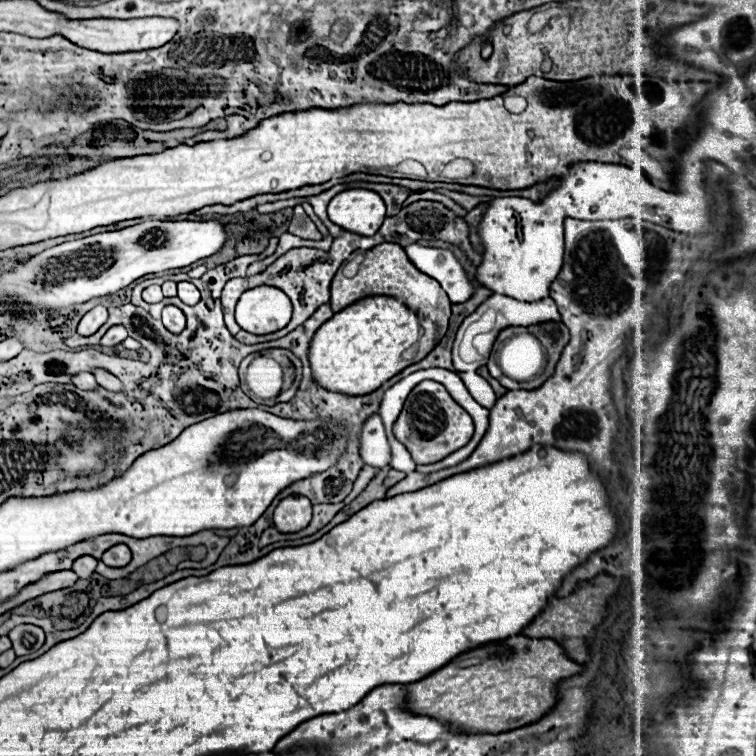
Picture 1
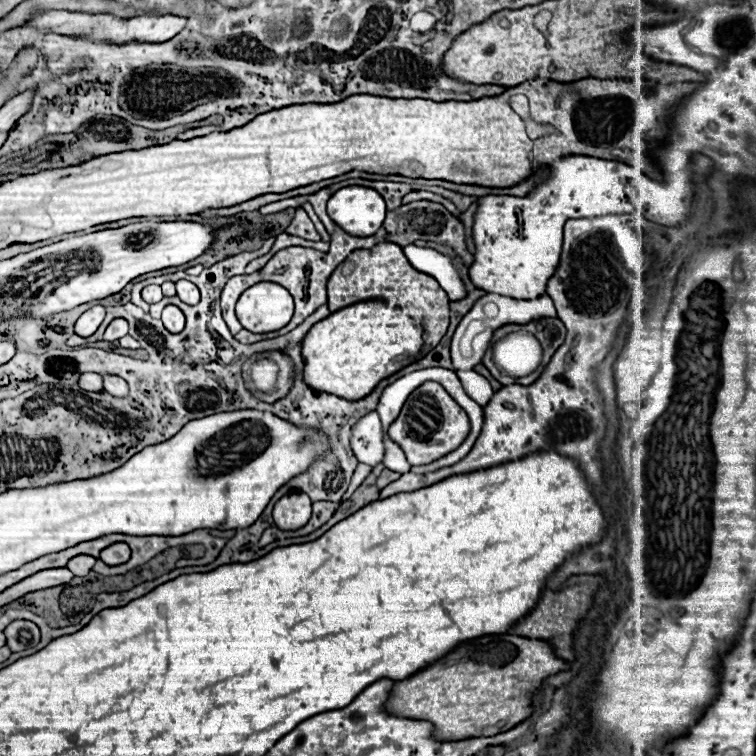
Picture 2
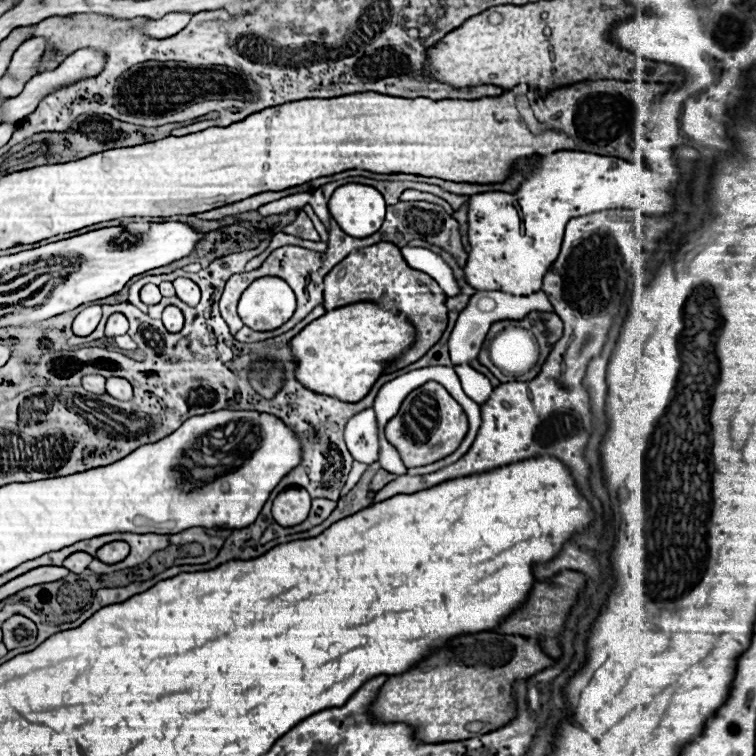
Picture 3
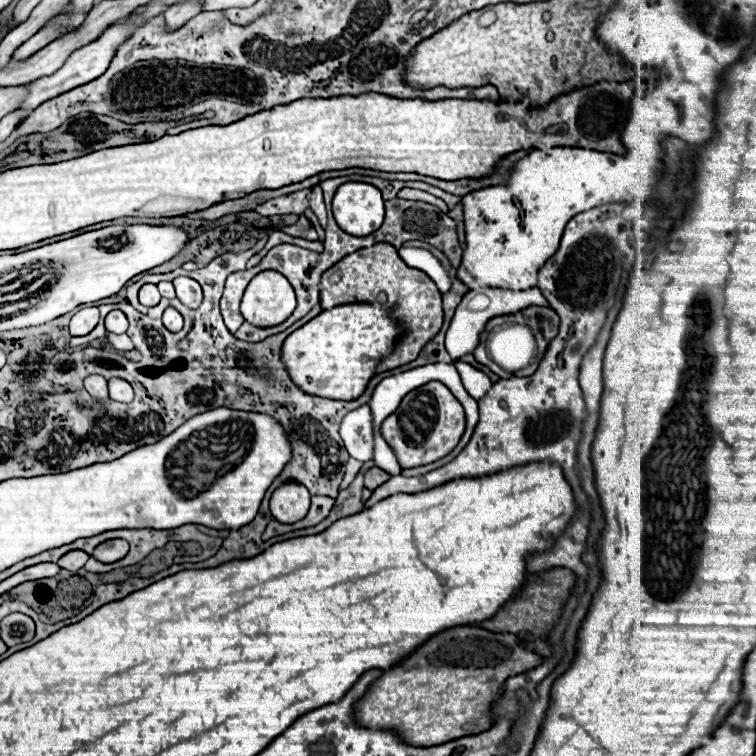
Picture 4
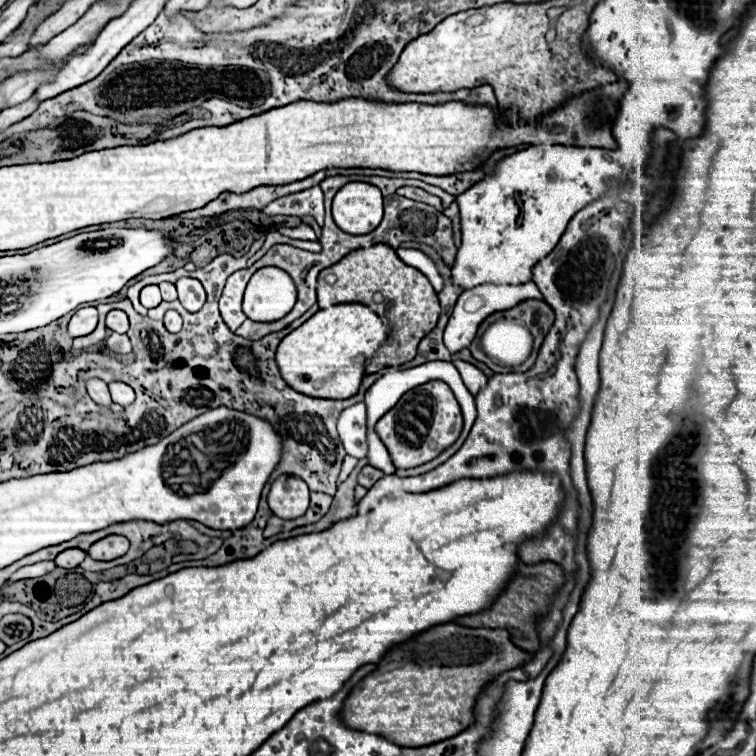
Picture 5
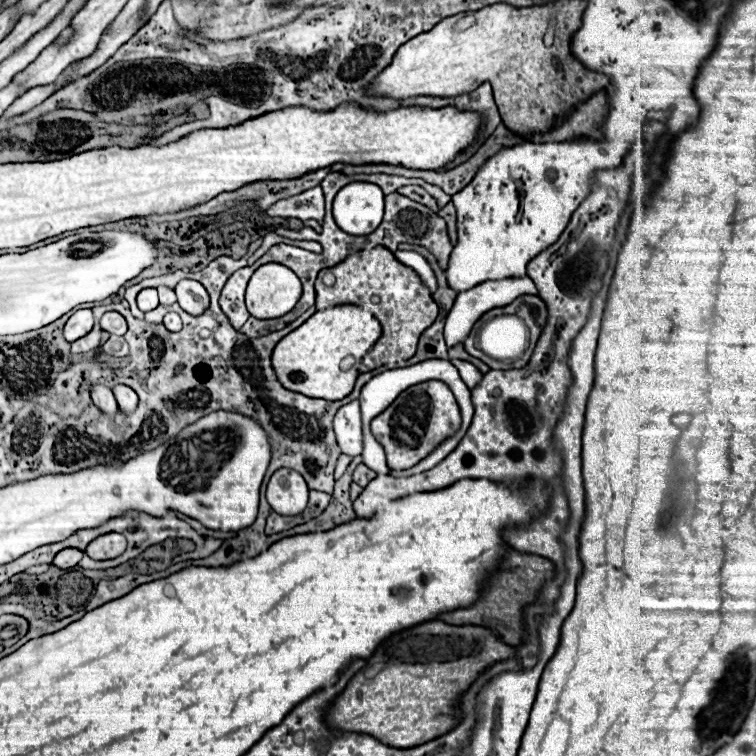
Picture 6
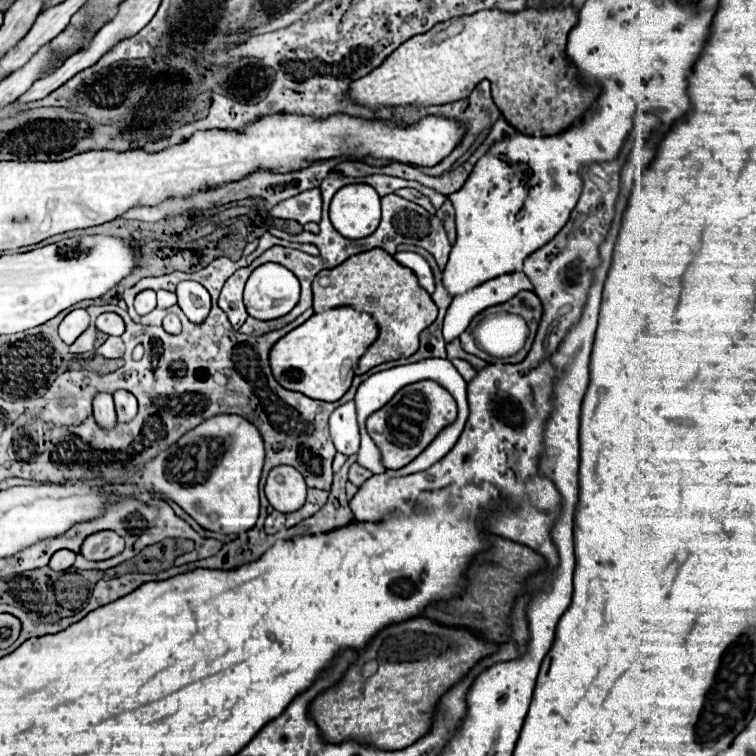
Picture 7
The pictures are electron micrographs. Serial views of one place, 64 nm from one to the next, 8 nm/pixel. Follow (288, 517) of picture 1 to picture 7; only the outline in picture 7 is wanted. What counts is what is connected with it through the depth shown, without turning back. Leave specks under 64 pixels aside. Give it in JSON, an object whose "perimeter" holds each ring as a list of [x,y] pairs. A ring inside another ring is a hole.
{"perimeter":[[[276,466],[270,470],[266,480],[268,502],[278,512],[296,512],[306,502],[304,476],[292,466]]]}

